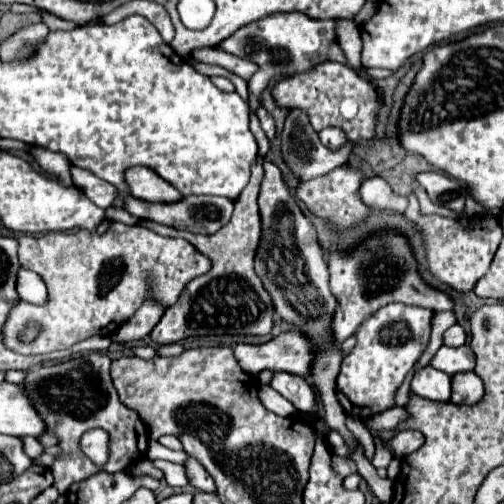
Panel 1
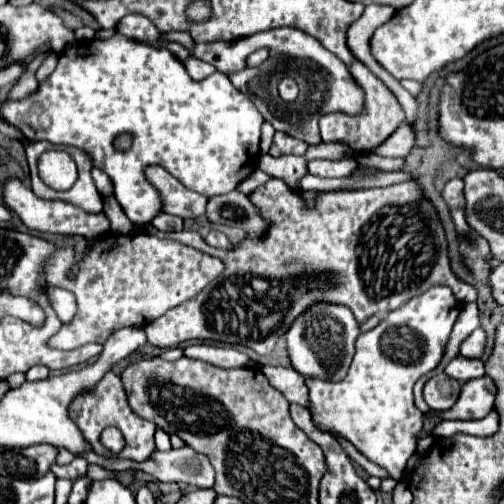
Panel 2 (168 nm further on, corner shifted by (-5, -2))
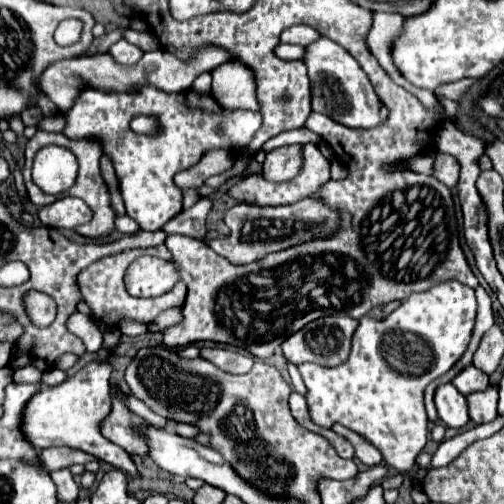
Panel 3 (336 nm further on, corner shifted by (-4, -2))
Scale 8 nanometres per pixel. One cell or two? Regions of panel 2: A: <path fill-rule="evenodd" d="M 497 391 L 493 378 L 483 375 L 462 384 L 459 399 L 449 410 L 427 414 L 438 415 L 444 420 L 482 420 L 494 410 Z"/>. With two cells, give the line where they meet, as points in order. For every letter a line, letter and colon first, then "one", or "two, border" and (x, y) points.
A: one

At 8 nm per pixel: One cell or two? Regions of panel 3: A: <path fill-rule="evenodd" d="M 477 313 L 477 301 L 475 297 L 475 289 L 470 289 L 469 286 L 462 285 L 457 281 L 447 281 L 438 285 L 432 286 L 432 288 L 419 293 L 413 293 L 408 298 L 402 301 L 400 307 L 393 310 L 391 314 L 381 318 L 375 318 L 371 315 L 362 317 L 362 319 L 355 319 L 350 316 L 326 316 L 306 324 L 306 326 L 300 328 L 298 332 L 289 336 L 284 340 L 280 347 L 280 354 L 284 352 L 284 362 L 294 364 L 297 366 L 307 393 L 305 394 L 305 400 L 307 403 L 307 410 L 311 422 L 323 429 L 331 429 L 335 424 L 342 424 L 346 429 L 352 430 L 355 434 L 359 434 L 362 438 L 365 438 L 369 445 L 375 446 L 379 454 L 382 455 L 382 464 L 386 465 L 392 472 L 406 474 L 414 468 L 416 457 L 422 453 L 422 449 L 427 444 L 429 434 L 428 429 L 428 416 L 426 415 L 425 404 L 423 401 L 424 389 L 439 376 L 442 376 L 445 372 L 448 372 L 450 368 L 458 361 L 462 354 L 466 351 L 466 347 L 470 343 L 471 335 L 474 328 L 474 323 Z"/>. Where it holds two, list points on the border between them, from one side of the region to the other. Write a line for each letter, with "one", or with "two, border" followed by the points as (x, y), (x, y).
A: two, border (359, 319), (350, 340), (349, 354), (344, 362), (333, 367), (305, 362), (297, 367)

